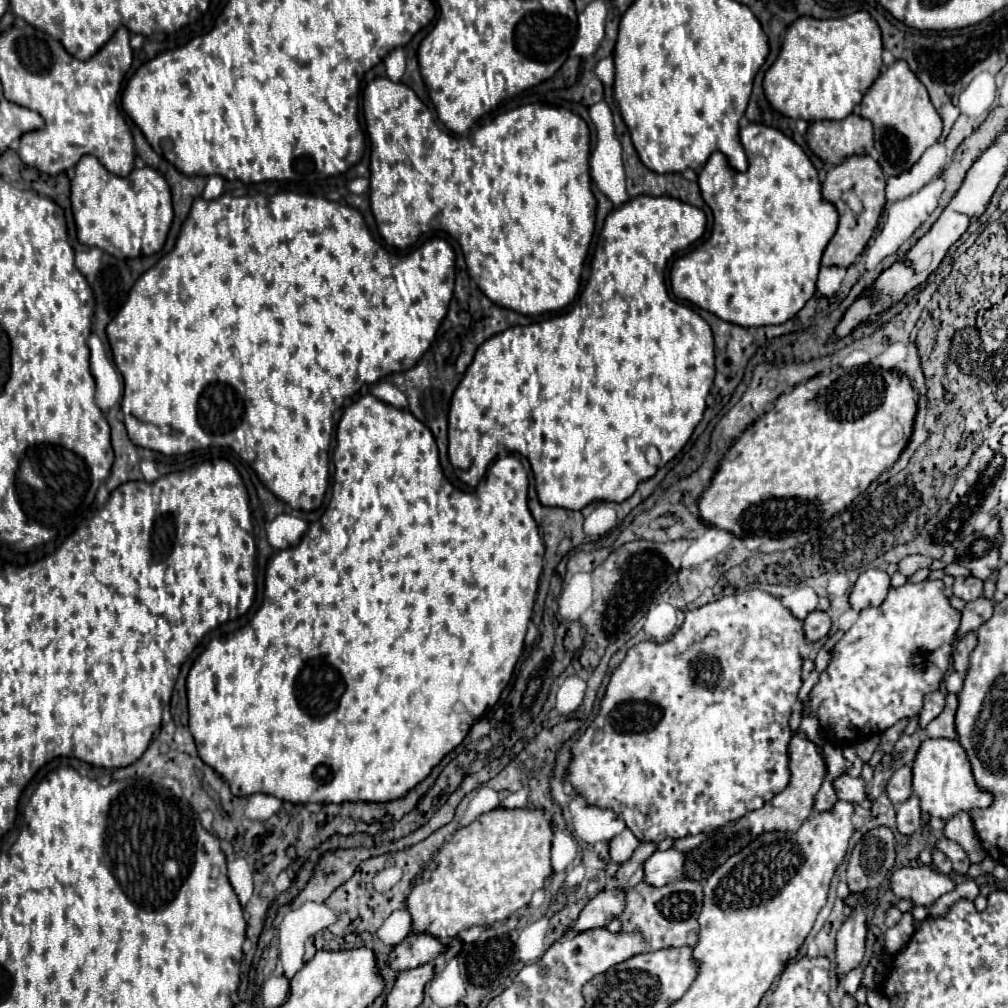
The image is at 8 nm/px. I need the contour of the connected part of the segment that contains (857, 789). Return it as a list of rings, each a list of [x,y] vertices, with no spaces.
[[[841,775],[835,783],[835,793],[841,801],[849,803],[863,803],[869,793],[867,793],[867,781],[863,777],[851,777],[851,775]]]

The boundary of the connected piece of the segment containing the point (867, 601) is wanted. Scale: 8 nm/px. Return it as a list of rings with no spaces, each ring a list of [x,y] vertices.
[[[869,569],[859,575],[859,579],[851,591],[849,603],[855,611],[863,611],[869,605],[877,607],[885,601],[889,589],[891,589],[891,577],[887,575],[887,571]]]

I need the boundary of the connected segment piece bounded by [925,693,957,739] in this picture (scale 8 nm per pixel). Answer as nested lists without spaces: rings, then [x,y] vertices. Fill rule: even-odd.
[[[949,693],[949,695],[947,695],[947,707],[945,707],[945,711],[927,725],[925,737],[929,737],[929,739],[937,739],[937,737],[957,739],[955,713],[957,713],[957,695]]]

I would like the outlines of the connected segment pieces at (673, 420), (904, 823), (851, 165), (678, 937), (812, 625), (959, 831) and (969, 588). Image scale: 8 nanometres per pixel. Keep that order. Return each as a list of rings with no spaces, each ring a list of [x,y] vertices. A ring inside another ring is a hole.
[[[639,195],[635,199],[629,199],[625,205],[621,205],[619,209],[615,209],[607,215],[605,227],[599,235],[599,241],[597,241],[597,247],[593,253],[591,275],[587,279],[587,285],[567,313],[561,313],[561,315],[541,321],[541,323],[531,323],[527,327],[523,327],[523,325],[511,327],[503,333],[497,333],[495,337],[491,337],[489,341],[485,341],[477,349],[473,363],[469,365],[465,377],[461,379],[459,387],[453,393],[451,409],[449,409],[449,461],[461,473],[463,483],[467,483],[469,487],[477,487],[477,483],[483,479],[487,467],[499,455],[503,457],[507,451],[507,453],[519,453],[531,463],[541,505],[563,507],[563,509],[583,509],[585,505],[595,503],[595,501],[621,503],[635,493],[639,483],[651,479],[657,473],[657,469],[667,465],[685,447],[693,429],[703,419],[705,399],[709,395],[709,389],[711,389],[715,378],[715,345],[714,337],[711,335],[711,327],[707,325],[703,317],[699,317],[695,311],[691,311],[689,307],[685,307],[669,297],[667,287],[665,287],[665,269],[667,269],[669,259],[673,259],[677,253],[689,249],[697,239],[703,237],[705,221],[707,219],[701,209],[687,205],[679,199],[649,197],[649,195]],[[649,445],[655,445],[661,453],[659,467],[649,465],[645,459]]]
[[[911,795],[905,803],[897,807],[897,829],[903,835],[913,835],[919,829],[919,817],[921,807],[917,801],[917,795]]]
[[[849,157],[843,163],[829,169],[827,179],[823,183],[823,199],[833,203],[839,213],[839,227],[833,239],[829,241],[821,265],[829,267],[851,267],[855,259],[865,249],[873,231],[879,225],[879,217],[885,207],[885,177],[879,163],[871,157]]]
[[[679,879],[675,883],[653,887],[639,883],[627,891],[627,907],[619,915],[623,923],[623,931],[641,931],[649,943],[649,949],[663,949],[663,947],[683,947],[683,945],[697,945],[697,917],[701,913],[701,899],[703,887],[699,881],[693,879]]]
[[[813,611],[803,621],[803,629],[805,629],[807,641],[819,641],[819,639],[827,637],[827,633],[831,629],[831,617],[825,611]]]
[[[957,813],[955,817],[951,817],[947,821],[947,827],[945,827],[945,837],[959,843],[971,857],[973,863],[979,863],[983,859],[983,851],[979,849],[979,839],[975,835],[975,829],[973,829],[973,821],[967,813]]]
[[[955,577],[953,593],[965,601],[983,597],[983,581],[977,577]]]

